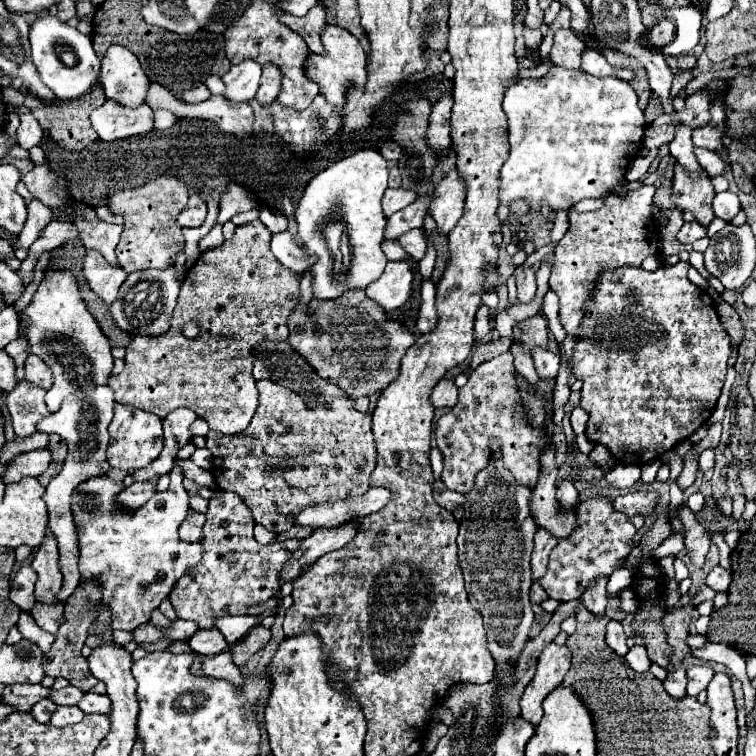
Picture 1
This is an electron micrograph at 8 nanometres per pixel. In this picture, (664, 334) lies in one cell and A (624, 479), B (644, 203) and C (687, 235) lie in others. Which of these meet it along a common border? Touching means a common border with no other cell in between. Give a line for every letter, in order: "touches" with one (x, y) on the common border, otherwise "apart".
A: touches (630, 463)
B: touches (591, 290)
C: apart

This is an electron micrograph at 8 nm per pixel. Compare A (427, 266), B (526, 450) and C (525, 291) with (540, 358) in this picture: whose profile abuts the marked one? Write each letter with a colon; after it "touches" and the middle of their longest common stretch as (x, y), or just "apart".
A: apart
B: touches (546, 378)
C: apart

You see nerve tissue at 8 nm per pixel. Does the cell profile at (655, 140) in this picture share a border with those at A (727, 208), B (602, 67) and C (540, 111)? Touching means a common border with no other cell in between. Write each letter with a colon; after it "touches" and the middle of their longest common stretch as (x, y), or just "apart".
A: apart
B: apart
C: touches (643, 135)

